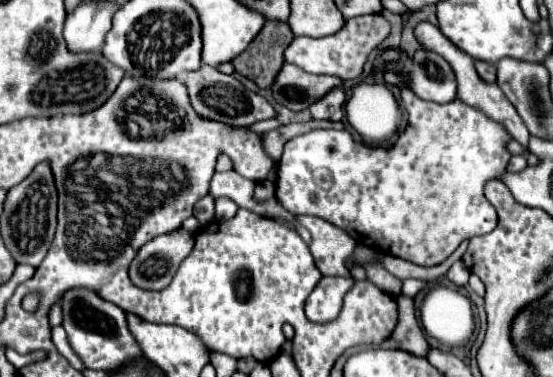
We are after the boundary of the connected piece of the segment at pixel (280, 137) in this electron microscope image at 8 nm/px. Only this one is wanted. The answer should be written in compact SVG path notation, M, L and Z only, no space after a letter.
M310 120L310 122L302 122L302 124L286 124L286 126L280 126L276 130L270 130L264 134L264 146L266 146L266 152L278 160L282 156L282 150L284 150L284 144L296 136L302 136L310 130L318 130L318 128L336 128L336 130L342 130L342 122L318 122L318 120Z

